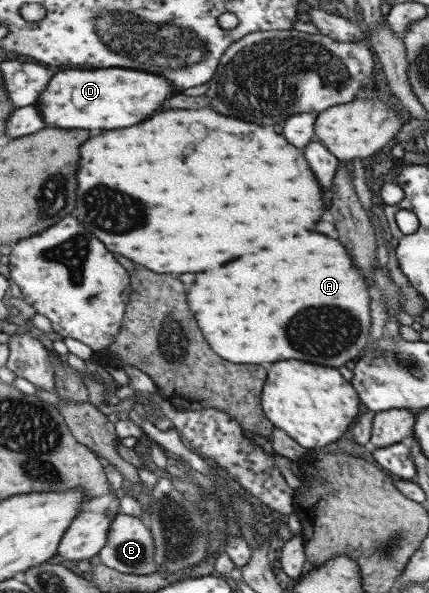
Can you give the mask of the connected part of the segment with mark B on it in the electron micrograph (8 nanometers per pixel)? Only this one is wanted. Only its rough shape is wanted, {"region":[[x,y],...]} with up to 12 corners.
{"region":[[111,520],[101,564],[123,574],[157,573],[146,520]]}

